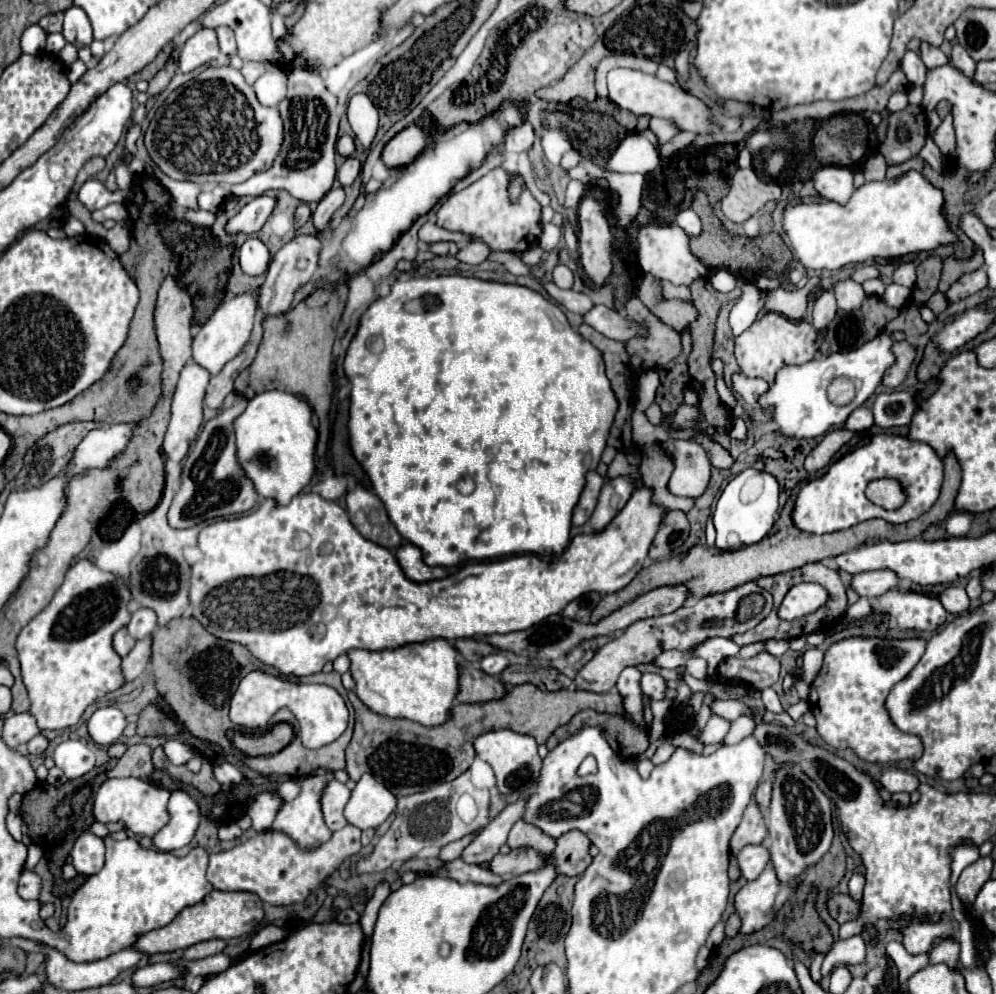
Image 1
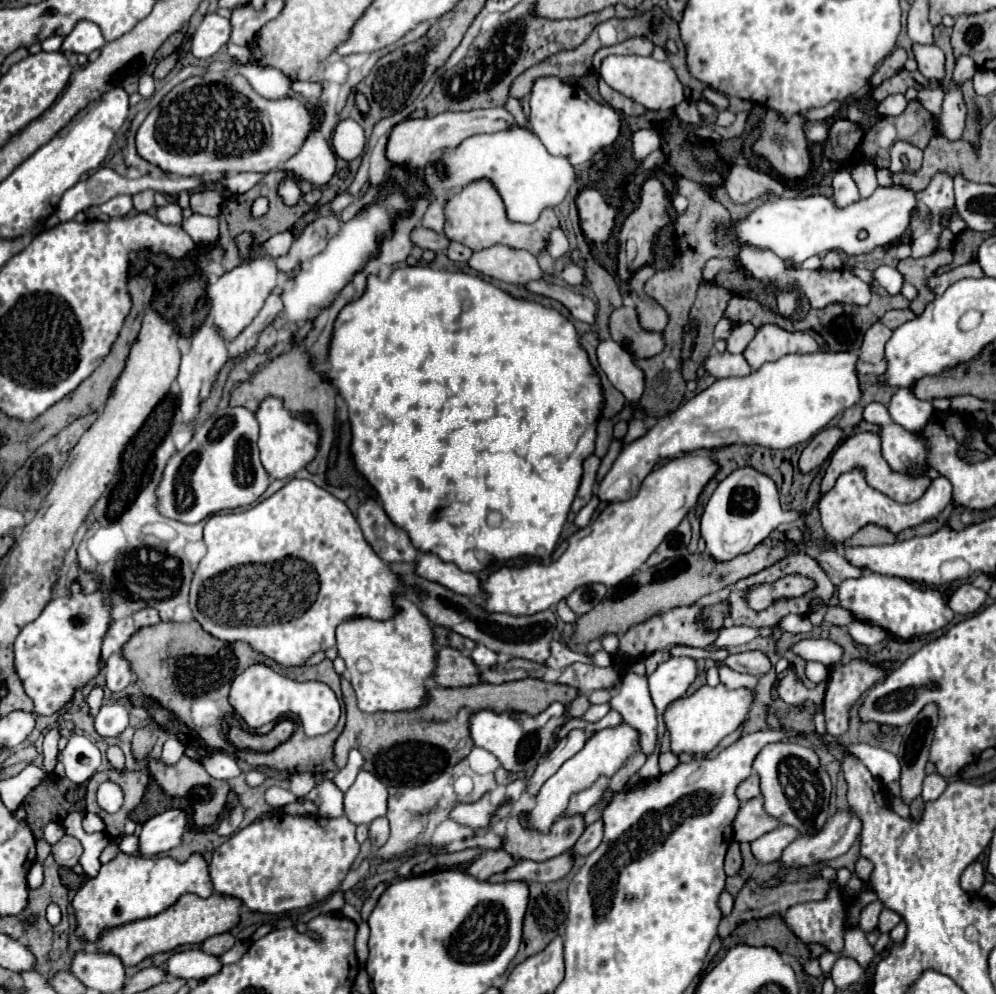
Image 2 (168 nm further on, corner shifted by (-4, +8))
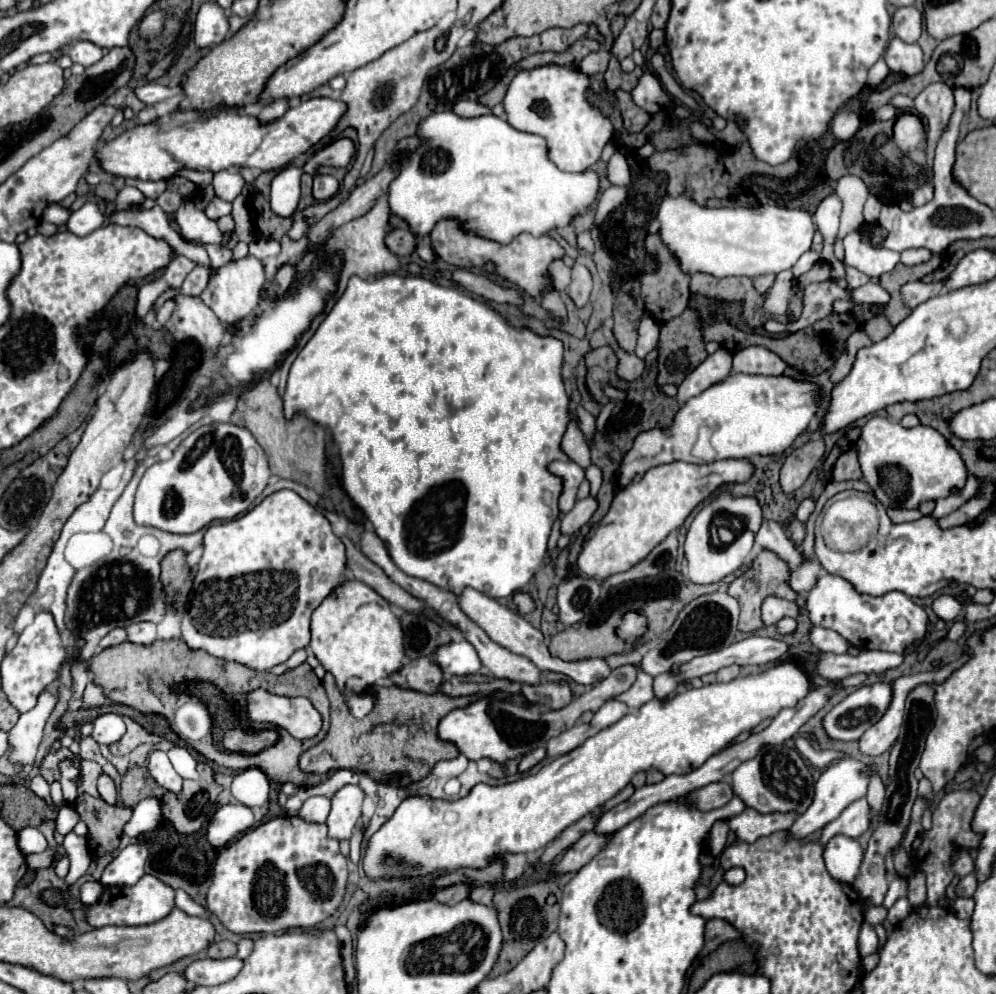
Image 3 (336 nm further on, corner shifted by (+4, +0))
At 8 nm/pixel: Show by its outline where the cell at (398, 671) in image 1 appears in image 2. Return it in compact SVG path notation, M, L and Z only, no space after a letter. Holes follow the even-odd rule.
M396 596L396 606L402 610L386 622L370 618L354 618L338 626L336 648L346 662L350 682L354 686L358 708L364 712L402 712L420 708L428 696L426 680L436 670L436 642L432 640L432 624L420 612L416 596Z

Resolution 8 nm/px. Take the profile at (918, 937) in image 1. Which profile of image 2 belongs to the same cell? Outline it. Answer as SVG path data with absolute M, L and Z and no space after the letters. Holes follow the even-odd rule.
M884 908L882 912L880 912L880 922L878 922L878 928L880 928L880 932L890 932L896 924L900 922L900 916L894 910L888 910L888 908Z

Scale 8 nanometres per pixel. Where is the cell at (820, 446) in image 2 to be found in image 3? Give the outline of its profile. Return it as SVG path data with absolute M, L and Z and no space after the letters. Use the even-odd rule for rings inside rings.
M822 438L810 440L802 448L796 448L784 460L784 464L780 468L782 492L790 494L790 492L798 490L806 482L810 472L816 468L816 464L820 462L822 456L824 456L824 440Z

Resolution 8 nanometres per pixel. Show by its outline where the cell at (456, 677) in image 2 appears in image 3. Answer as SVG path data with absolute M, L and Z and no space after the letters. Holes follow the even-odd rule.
M416 658L408 660L400 670L396 670L390 680L398 688L434 694L440 688L442 670L432 662L432 658Z

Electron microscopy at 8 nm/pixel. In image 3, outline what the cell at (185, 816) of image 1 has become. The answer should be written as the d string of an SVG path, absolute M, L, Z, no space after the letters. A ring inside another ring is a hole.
M146 842L126 846L104 868L100 884L104 888L110 888L110 886L120 886L122 888L122 886L136 884L144 876L146 858L148 858L148 844Z

